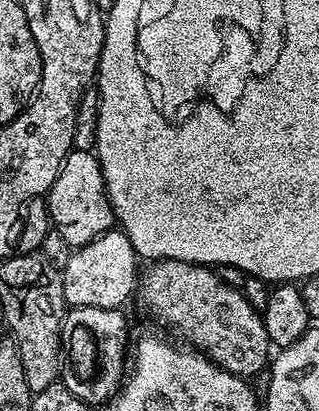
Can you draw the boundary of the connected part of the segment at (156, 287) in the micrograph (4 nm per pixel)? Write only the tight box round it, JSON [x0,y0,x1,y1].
[135,258,271,380]

